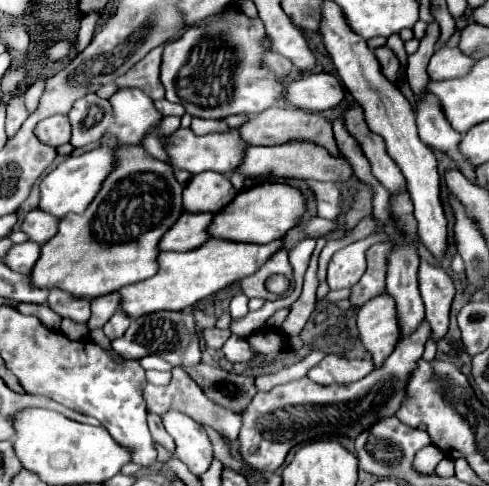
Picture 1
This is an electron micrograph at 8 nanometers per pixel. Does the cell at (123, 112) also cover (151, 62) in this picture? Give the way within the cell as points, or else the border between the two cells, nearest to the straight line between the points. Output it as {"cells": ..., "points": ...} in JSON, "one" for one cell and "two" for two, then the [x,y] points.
{"cells":"two","points":[[119,89],[139,88],[140,90],[142,90],[142,92],[145,92],[148,96],[150,96],[150,98],[152,98],[152,100],[155,101]]}

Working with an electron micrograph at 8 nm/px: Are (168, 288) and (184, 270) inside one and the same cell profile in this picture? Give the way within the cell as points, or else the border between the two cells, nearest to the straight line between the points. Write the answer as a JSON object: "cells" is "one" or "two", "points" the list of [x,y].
{"cells":"one","points":[[179,285]]}

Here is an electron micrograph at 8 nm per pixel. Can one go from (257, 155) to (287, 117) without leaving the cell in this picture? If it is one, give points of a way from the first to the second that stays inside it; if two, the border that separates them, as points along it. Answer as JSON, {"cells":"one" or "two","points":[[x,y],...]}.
{"cells":"two","points":[[249,145],[275,146],[291,142],[292,140],[301,140],[324,146],[328,152],[336,156]]}

